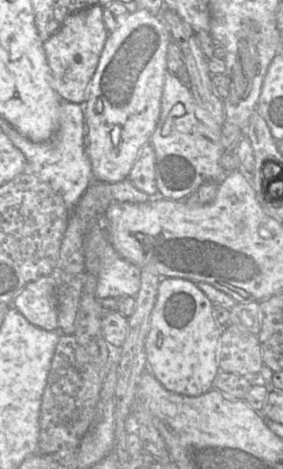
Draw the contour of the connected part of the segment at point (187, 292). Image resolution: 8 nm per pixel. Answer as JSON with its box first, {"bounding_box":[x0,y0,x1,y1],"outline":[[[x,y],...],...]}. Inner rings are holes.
{"bounding_box":[145,278,223,397],"outline":[[[183,278],[161,279],[150,316],[145,352],[148,371],[167,390],[180,395],[196,397],[213,388],[213,380],[219,372],[217,352],[223,327],[215,321],[212,307],[213,303],[197,284]]]}

